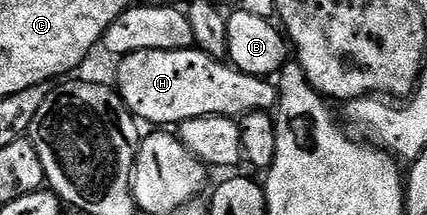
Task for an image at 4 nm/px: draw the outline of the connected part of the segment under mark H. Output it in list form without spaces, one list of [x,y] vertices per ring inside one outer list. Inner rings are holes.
[[[194,46],[185,50],[137,50],[118,64],[114,87],[131,115],[144,125],[178,126],[202,116],[238,118],[250,112],[271,112],[277,104],[277,88],[270,79],[240,72]]]

